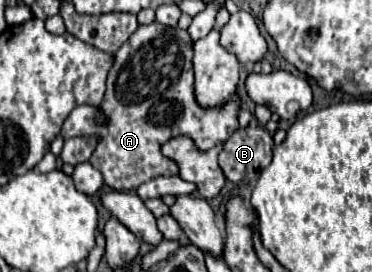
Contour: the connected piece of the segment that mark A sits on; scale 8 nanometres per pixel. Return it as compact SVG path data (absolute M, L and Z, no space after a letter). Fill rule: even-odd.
M158 21L150 25L140 25L136 33L116 51L114 65L108 73L106 93L102 99L100 109L92 105L78 105L62 125L62 137L98 137L98 145L90 157L92 167L96 167L104 183L114 191L136 191L142 183L160 177L160 175L178 175L180 167L176 161L162 155L162 145L174 137L190 137L196 143L198 151L208 151L220 143L224 143L236 129L238 129L238 113L240 113L240 95L232 93L224 105L218 107L202 107L194 97L194 71L192 71L192 57L194 57L194 41L188 31L178 27L166 27ZM98 113L108 117L106 125L98 125L94 117Z

